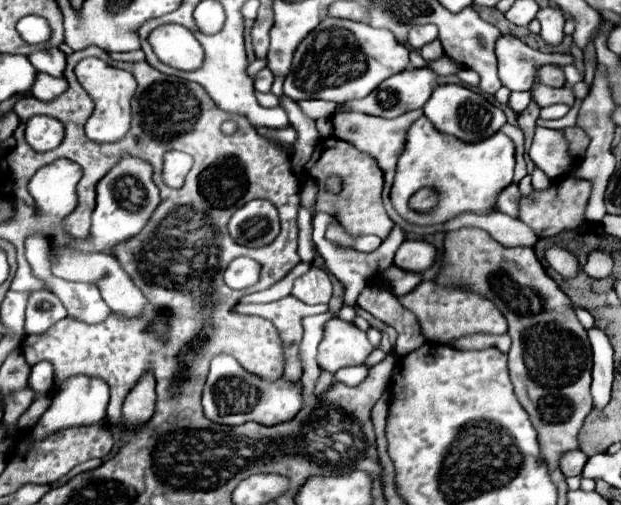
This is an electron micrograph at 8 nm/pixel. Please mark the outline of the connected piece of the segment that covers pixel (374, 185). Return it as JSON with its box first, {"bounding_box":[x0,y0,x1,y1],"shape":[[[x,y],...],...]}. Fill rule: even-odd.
{"bounding_box":[305,140,394,239],"shape":[[[331,140],[325,142],[321,146],[317,146],[317,150],[313,152],[313,156],[307,160],[305,170],[309,172],[309,176],[319,184],[319,194],[315,198],[315,212],[335,212],[335,216],[339,216],[339,222],[344,226],[347,232],[351,232],[351,236],[363,236],[363,234],[374,234],[381,239],[385,239],[391,232],[394,222],[387,216],[382,202],[383,189],[383,172],[377,166],[375,158],[359,152],[355,146],[345,144],[343,140]],[[327,174],[337,174],[343,180],[343,190],[341,194],[333,196],[325,192],[323,180]]]}

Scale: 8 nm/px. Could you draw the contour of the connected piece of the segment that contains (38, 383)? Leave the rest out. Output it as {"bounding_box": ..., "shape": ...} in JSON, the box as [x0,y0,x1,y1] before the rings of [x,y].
{"bounding_box":[29,361,54,393],"shape":[[[41,361],[34,365],[29,376],[29,387],[39,393],[47,393],[54,382],[53,366],[48,361]]]}

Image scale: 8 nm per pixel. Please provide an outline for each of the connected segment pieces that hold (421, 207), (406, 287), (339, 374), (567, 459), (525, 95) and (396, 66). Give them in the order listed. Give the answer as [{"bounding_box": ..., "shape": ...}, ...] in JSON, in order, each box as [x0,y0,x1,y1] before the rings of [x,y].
[{"bounding_box":[411,188,435,212],"shape":[[[429,188],[419,190],[419,192],[411,198],[411,208],[413,208],[413,210],[425,212],[427,208],[433,208],[433,206],[435,206],[435,192],[429,190]]]},{"bounding_box":[383,264,421,294],"shape":[[[391,264],[387,270],[383,270],[383,278],[387,280],[387,288],[393,294],[405,294],[411,292],[421,280],[421,272],[411,272],[411,270],[403,270],[395,264]]]},{"bounding_box":[333,366,369,386],"shape":[[[347,366],[347,368],[337,370],[333,376],[337,382],[343,382],[347,386],[357,386],[361,380],[365,380],[367,370],[369,370],[367,366]]]},{"bounding_box":[559,450,587,476],"shape":[[[571,450],[571,452],[565,452],[559,460],[559,466],[561,466],[561,472],[565,476],[579,476],[583,466],[587,462],[587,456],[579,450]]]},{"bounding_box":[509,92,531,114],"shape":[[[511,92],[509,108],[513,108],[519,114],[529,106],[529,102],[531,102],[531,94],[529,92]]]},{"bounding_box":[283,18,409,104],"shape":[[[325,18],[295,50],[291,72],[283,82],[283,94],[295,102],[321,98],[343,104],[365,98],[383,80],[407,68],[409,50],[395,40],[393,32],[373,28],[363,22]]]}]

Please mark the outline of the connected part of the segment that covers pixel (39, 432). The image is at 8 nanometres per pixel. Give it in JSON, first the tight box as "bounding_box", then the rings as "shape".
{"bounding_box":[31,376,109,440],"shape":[[[75,376],[73,380],[69,378],[69,380],[65,380],[65,384],[61,384],[57,388],[57,399],[54,399],[54,403],[51,403],[47,411],[31,429],[31,438],[43,440],[49,434],[63,430],[63,428],[91,426],[105,416],[107,402],[109,402],[109,388],[103,380],[91,378],[91,376]]]}

